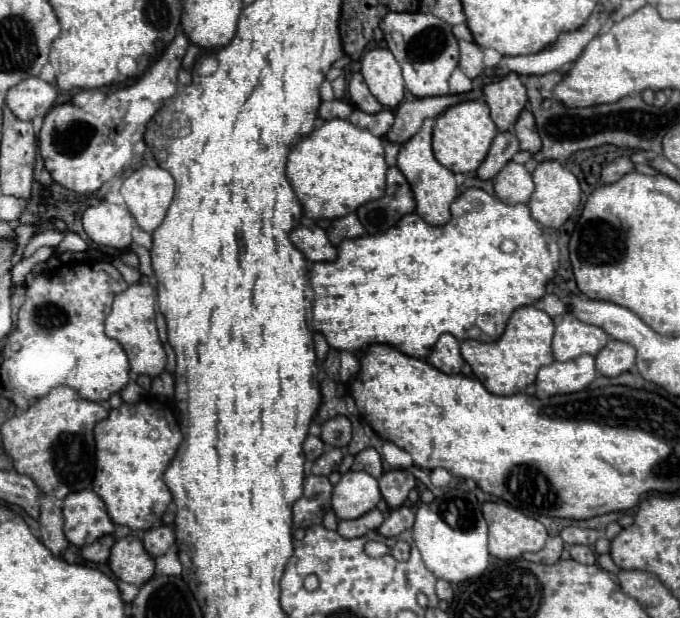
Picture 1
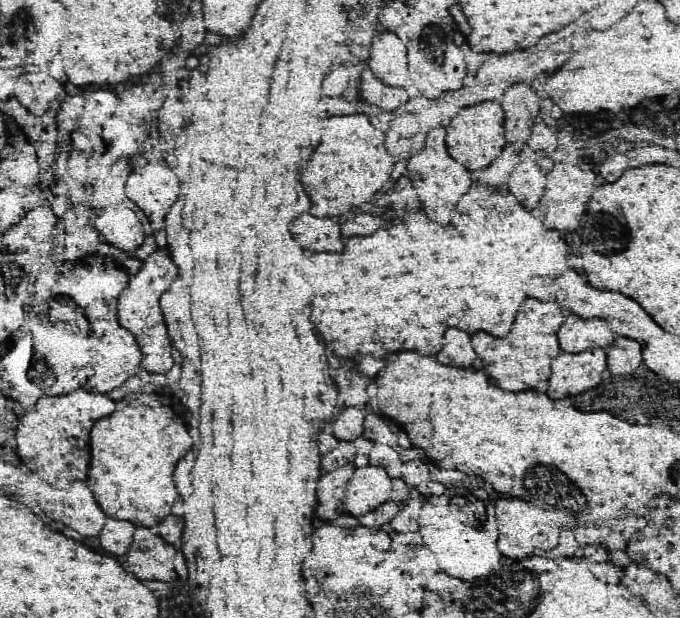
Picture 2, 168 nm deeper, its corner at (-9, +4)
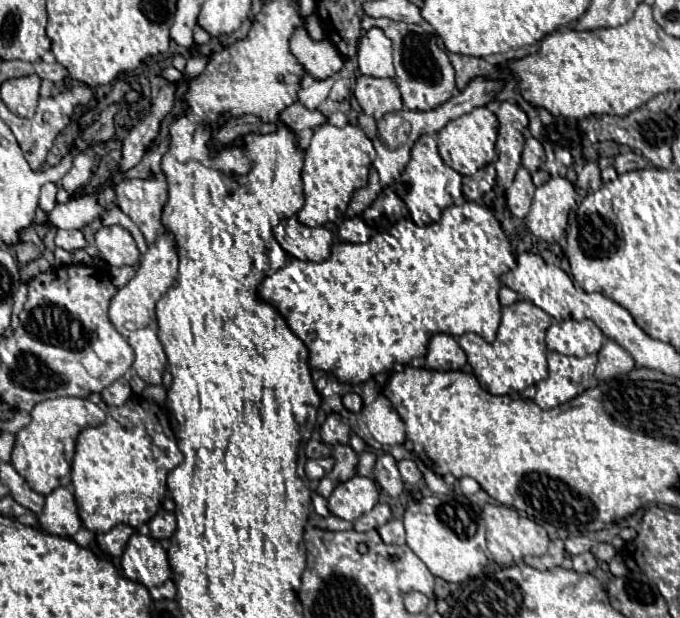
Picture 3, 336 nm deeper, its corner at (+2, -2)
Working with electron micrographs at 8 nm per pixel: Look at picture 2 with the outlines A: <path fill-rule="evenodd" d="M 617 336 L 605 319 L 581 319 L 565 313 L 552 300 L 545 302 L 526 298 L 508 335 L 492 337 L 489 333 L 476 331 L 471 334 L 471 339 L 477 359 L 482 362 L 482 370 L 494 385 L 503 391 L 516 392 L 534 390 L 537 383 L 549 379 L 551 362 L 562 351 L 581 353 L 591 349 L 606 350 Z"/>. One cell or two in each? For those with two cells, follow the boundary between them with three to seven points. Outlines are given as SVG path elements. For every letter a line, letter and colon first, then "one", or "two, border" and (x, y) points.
A: two, border (567, 313), (556, 333), (562, 350)

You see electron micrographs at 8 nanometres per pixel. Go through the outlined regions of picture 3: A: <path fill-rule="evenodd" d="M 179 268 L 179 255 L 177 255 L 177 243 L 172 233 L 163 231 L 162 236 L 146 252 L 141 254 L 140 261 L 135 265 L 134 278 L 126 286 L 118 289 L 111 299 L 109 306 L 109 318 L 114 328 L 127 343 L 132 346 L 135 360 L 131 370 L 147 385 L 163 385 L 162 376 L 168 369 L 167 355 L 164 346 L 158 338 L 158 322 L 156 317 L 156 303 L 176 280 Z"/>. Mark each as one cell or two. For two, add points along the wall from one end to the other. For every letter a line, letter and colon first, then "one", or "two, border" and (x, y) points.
A: one

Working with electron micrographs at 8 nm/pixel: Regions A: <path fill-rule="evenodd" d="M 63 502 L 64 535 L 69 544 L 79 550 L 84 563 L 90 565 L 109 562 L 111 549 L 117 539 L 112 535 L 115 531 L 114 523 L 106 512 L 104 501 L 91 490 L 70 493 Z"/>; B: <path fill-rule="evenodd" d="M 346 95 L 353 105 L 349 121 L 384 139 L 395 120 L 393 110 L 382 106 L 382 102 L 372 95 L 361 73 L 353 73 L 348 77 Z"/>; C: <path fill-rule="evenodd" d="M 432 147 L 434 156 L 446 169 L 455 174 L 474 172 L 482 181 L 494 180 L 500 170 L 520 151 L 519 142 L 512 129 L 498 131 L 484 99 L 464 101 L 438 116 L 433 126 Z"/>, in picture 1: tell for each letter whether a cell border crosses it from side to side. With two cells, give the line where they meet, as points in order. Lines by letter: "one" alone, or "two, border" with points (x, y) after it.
A: two, border (111, 534), (99, 536), (79, 550)
B: two, border (353, 108), (360, 108), (369, 113), (377, 112), (384, 108)
C: two, border (499, 132), (493, 137), (485, 158), (475, 172)

